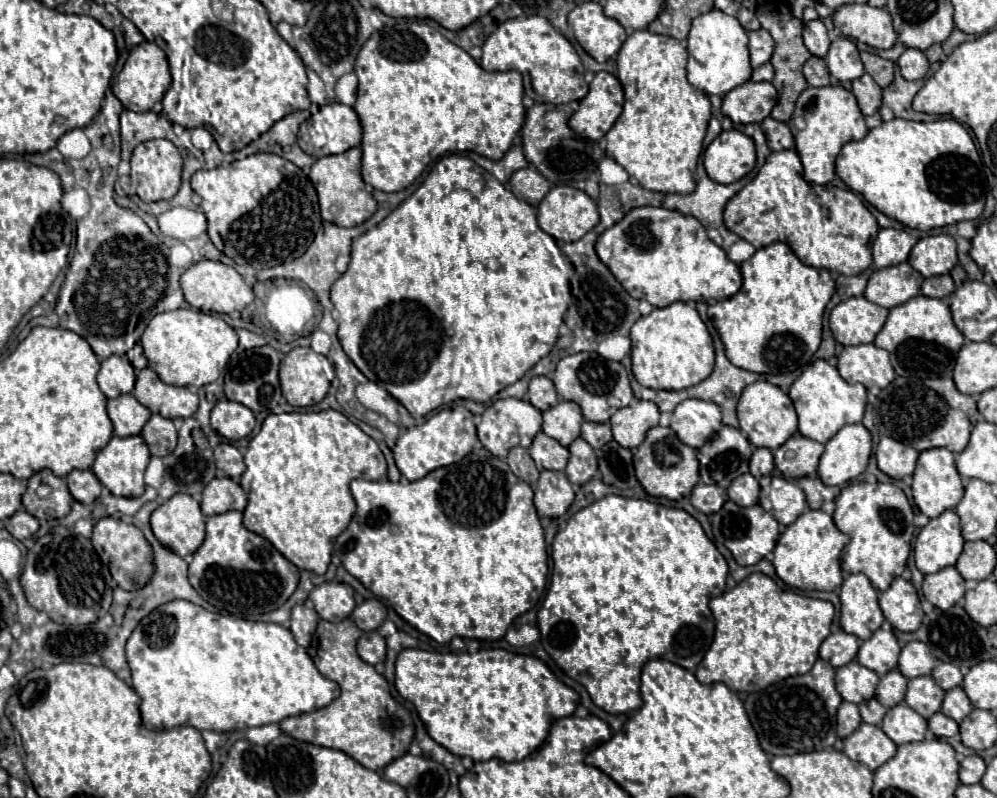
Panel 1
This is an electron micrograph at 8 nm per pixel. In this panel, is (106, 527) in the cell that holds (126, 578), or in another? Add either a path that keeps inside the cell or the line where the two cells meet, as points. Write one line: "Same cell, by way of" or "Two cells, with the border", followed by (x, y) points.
Same cell, by way of (123, 564), (119, 545)

